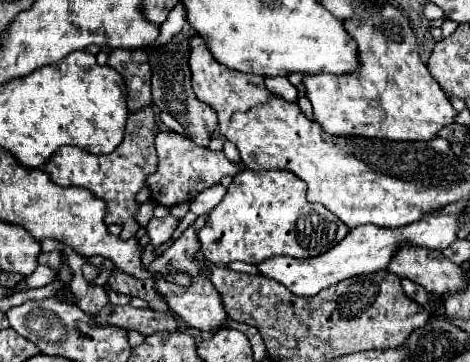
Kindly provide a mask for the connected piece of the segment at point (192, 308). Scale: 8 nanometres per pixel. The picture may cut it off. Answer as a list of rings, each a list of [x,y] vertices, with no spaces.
[[[156,278],[156,290],[166,296],[170,310],[190,326],[212,334],[226,328],[228,314],[220,292],[210,284],[210,280],[200,280],[186,288],[166,282],[164,278]]]

